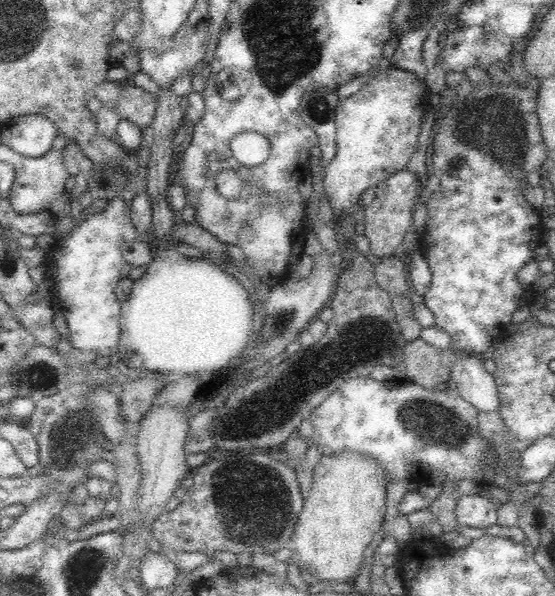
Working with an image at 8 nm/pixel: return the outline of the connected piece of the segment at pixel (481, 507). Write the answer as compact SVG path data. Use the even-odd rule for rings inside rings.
M484 493L460 496L454 508L459 524L472 528L488 528L497 524L497 510L491 496Z

